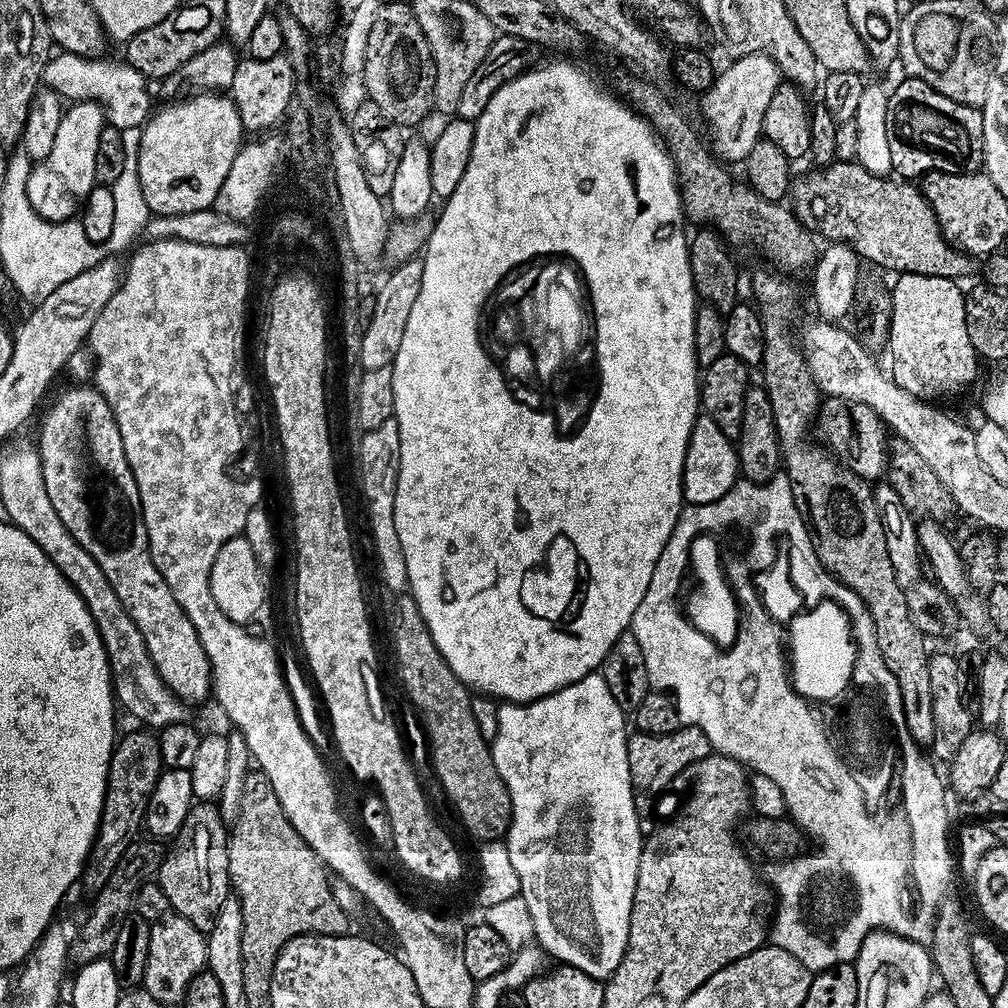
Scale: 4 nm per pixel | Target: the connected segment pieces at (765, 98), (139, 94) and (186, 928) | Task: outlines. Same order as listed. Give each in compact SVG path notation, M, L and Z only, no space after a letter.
M750 52L747 56L737 56L731 62L733 64L730 65L724 73L720 72L719 75L715 77L713 84L710 85L708 89L704 90L702 95L699 97L699 100L701 99L700 112L704 115L704 120L708 123L709 130L712 131L712 142L710 138L710 148L712 152L715 153L721 161L736 160L736 162L743 162L750 154L750 150L754 147L754 142L758 142L762 139L762 114L766 114L766 105L770 102L770 97L774 94L776 87L782 82L782 73L780 69L776 67L776 63L774 63L769 56L763 56L760 52Z
M61 51L50 59L42 74L45 87L63 99L77 102L92 100L101 104L109 114L142 114L147 115L150 106L150 92L147 77L140 71L134 70L127 62L120 60L104 60L105 58L90 59Z
M168 911L150 926L151 938L144 971L143 991L158 998L166 1006L183 1005L190 982L199 972L205 971L208 962L208 942L205 933L176 912Z

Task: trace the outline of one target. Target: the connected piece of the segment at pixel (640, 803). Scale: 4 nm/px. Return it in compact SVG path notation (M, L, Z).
M681 726L670 734L650 734L633 731L628 737L628 757L630 758L630 778L632 790L636 793L637 809L645 810L656 796L675 776L683 777L694 762L713 755L712 744L701 728Z

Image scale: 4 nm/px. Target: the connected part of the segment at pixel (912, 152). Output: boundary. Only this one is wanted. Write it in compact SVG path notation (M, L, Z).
M913 76L888 92L886 106L886 139L890 141L890 162L892 172L900 178L923 178L930 172L979 172L984 168L984 114L979 107L962 102L954 102L954 98L946 98L946 94L938 94L925 82Z

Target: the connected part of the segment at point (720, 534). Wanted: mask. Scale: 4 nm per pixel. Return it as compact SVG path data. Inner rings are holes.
M724 520L724 524L716 524L716 528L696 528L696 532L692 532L692 536L688 536L688 540L680 540L680 548L664 548L662 550L656 564L664 564L664 616L676 616L676 624L688 624L688 628L692 628L692 632L696 632L696 636L701 636L702 633L698 632L698 628L694 626L694 622L690 618L690 608L680 600L680 584L678 584L684 580L684 572L692 569L690 546L700 536L710 536L714 540L720 580L732 600L732 608L740 614L740 620L742 620L742 628L738 632L732 632L730 643L724 644L724 648L718 648L715 642L712 642L712 648L716 648L716 652L728 656L728 652L732 652L732 648L736 648L736 644L740 644L740 636L744 636L744 624L748 624L748 616L768 616L768 624L772 624L774 630L777 629L781 617L770 614L767 608L744 608L744 600L740 600L740 592L736 592L736 580L732 580L732 564L740 564L740 560L744 560L744 556L748 556L748 548L752 548L752 528L744 528L744 524L740 524L740 520Z

